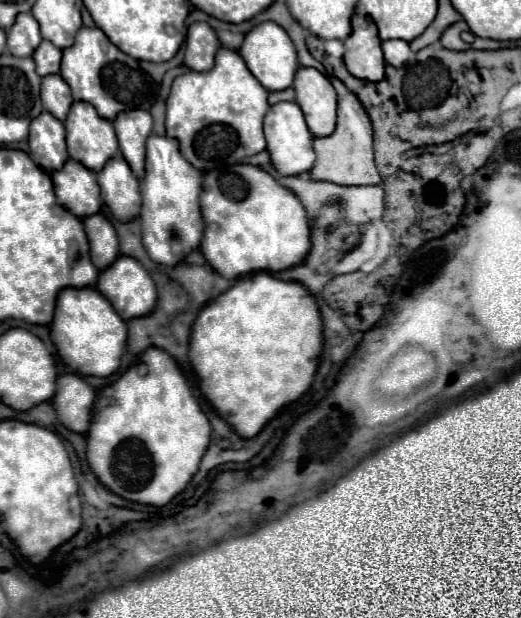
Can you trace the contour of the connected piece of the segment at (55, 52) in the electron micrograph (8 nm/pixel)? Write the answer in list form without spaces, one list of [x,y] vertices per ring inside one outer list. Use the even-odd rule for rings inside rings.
[[[43,40],[39,48],[33,52],[33,60],[37,64],[39,76],[49,76],[49,74],[59,74],[59,64],[61,64],[61,48],[51,44],[49,40]]]

